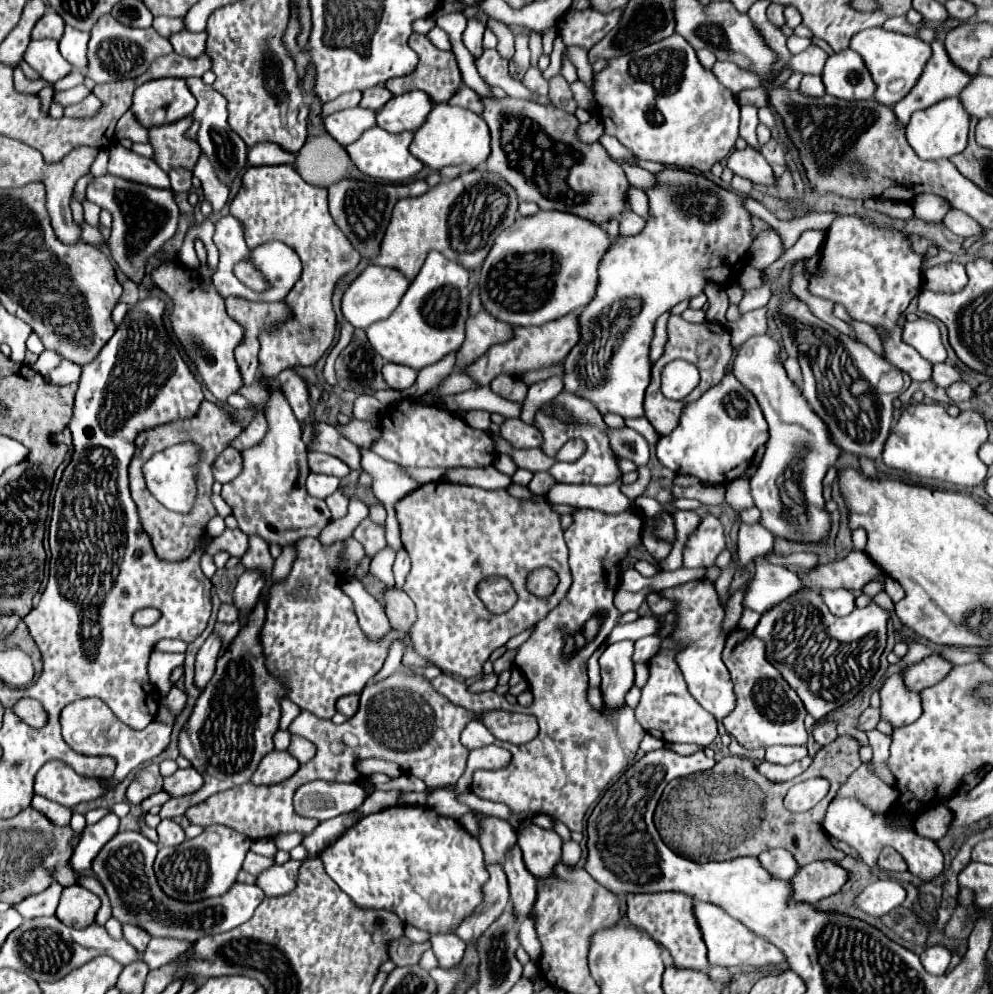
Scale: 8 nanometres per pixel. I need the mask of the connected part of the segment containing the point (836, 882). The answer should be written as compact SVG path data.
M815 861L803 865L801 871L791 879L795 899L803 903L817 903L837 893L849 879L849 871L835 861Z

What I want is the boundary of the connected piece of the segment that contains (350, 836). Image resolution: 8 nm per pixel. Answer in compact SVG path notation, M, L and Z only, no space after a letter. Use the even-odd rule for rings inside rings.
M419 805L389 807L363 817L321 853L321 861L329 877L357 907L393 911L405 925L423 929L429 935L455 933L455 927L459 927L459 923L463 923L463 919L483 901L483 883L487 883L483 849L475 837L467 835L455 819L435 817L433 809Z

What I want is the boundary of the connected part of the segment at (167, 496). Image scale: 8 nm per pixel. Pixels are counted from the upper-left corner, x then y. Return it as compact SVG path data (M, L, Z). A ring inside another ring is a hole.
M179 443L171 449L165 449L157 455L153 455L145 465L143 465L143 473L145 473L145 481L149 491L153 493L153 497L163 503L167 509L181 513L181 503L183 503L183 496L187 496L187 509L193 509L193 503L197 495L196 480L199 477L197 473L197 463L201 457L201 447L195 443Z

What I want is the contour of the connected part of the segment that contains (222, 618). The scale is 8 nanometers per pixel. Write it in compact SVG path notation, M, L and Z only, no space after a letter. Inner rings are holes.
M221 605L219 613L217 613L217 621L219 623L233 623L233 621L237 621L235 607L233 605Z

